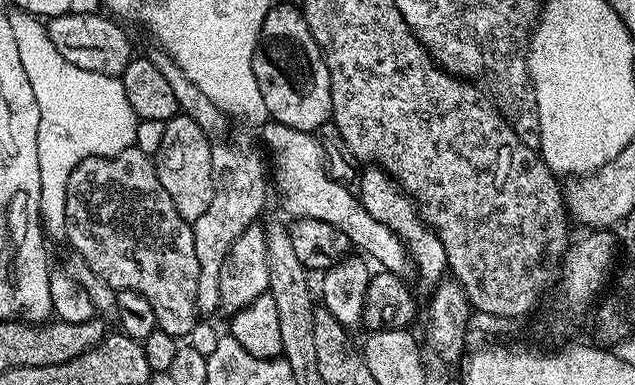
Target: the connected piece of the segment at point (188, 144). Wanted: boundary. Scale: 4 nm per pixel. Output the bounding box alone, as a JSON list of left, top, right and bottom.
[154,112,216,222]

